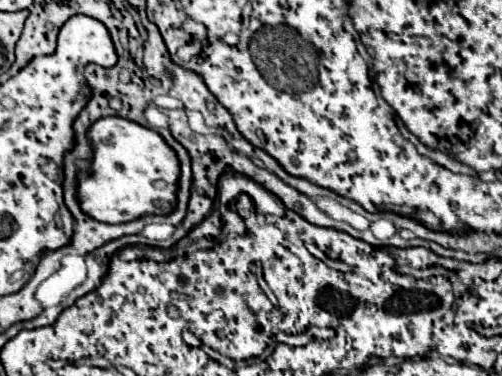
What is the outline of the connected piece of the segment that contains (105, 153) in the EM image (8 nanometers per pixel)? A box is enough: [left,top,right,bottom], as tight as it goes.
[77,116,181,224]

